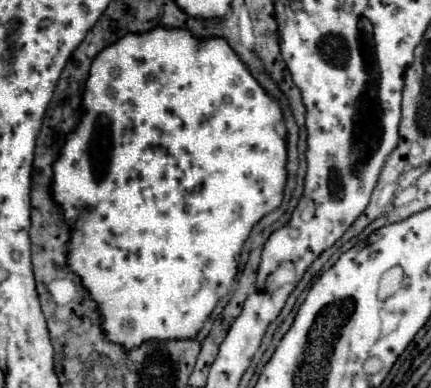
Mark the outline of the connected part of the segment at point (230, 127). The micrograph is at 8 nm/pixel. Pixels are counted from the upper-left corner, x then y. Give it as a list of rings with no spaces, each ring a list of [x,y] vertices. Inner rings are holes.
[[[158,26],[148,34],[124,34],[120,42],[106,46],[92,60],[80,106],[84,106],[80,126],[72,134],[68,134],[64,146],[60,148],[58,160],[52,164],[52,196],[56,198],[56,202],[60,202],[64,218],[72,222],[72,250],[68,250],[68,270],[80,274],[80,282],[88,286],[88,294],[92,294],[92,298],[100,302],[100,314],[104,314],[104,330],[108,330],[108,338],[112,338],[112,342],[120,342],[122,346],[128,346],[128,350],[132,350],[132,346],[140,346],[140,342],[148,340],[166,342],[176,338],[196,338],[196,334],[216,308],[218,300],[226,296],[232,280],[236,278],[238,256],[246,238],[250,236],[250,230],[266,214],[274,212],[282,204],[284,188],[288,182],[288,150],[286,140],[276,132],[276,124],[282,122],[280,102],[270,96],[256,78],[252,78],[242,58],[230,48],[224,38],[212,36],[198,40],[190,30],[164,30]],[[180,36],[186,36],[184,44],[178,44]]]

